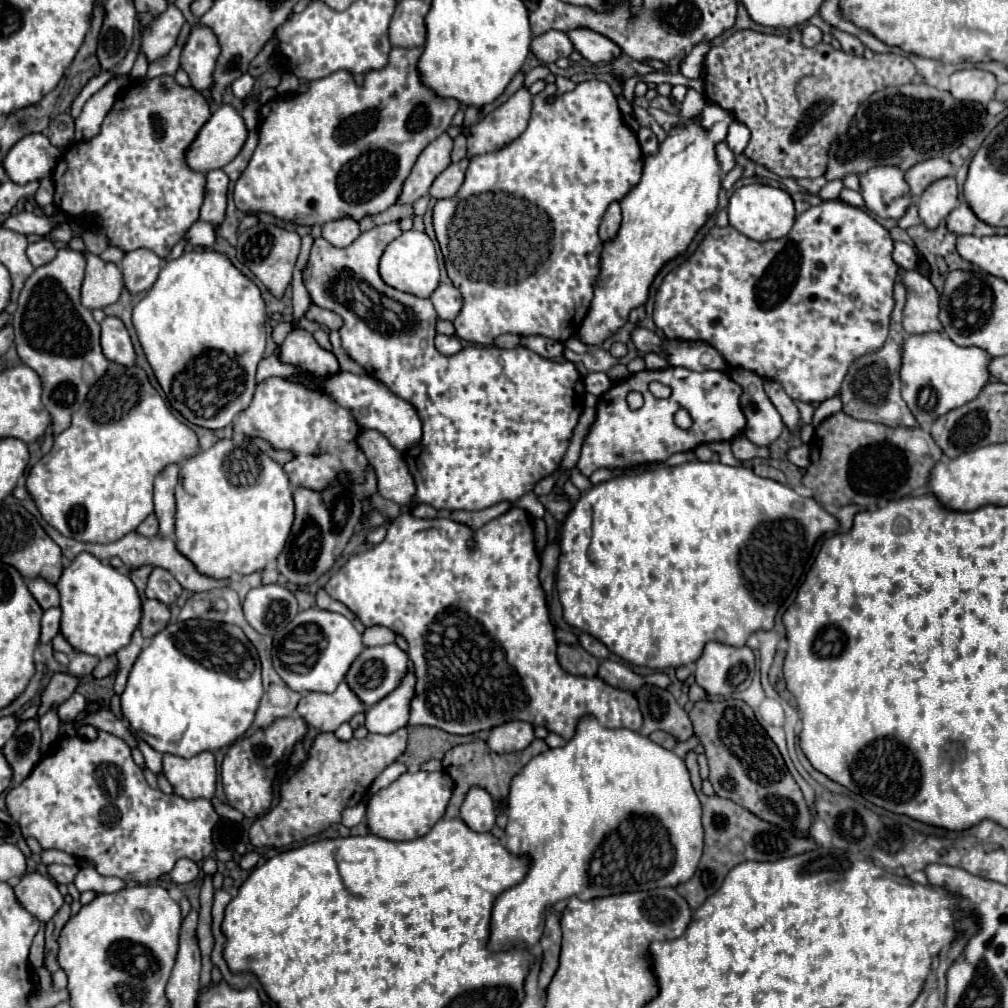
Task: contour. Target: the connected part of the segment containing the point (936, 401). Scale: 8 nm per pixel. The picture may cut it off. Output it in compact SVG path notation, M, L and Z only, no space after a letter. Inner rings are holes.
M940 332L906 334L902 342L902 398L920 426L928 428L938 416L974 400L988 382L990 356L982 348L956 346Z

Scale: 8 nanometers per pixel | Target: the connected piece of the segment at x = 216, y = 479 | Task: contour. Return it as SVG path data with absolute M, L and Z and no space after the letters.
M244 438L218 440L212 448L192 456L180 466L180 484L184 492L176 492L178 550L188 560L194 562L200 574L212 578L230 578L232 574L252 574L264 570L268 562L278 558L294 522L294 502L284 468L270 456L266 456L260 448L256 448Z

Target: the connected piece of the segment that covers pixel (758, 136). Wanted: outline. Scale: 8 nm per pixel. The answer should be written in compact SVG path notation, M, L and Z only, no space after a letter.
M736 30L724 42L714 44L704 60L706 68L706 98L730 110L738 122L746 124L752 138L744 154L766 166L778 176L790 178L818 178L826 172L830 144L848 130L858 106L872 94L886 86L908 84L916 76L914 64L900 54L874 54L866 60L844 50L834 50L830 44L816 44L814 48L802 46L802 34L762 34L754 30Z

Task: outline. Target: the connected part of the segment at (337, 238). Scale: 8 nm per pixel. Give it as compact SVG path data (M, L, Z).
M342 216L338 220L326 222L322 228L322 238L326 238L330 244L334 244L338 248L352 244L358 238L358 234L360 234L358 222L350 220L350 216Z

